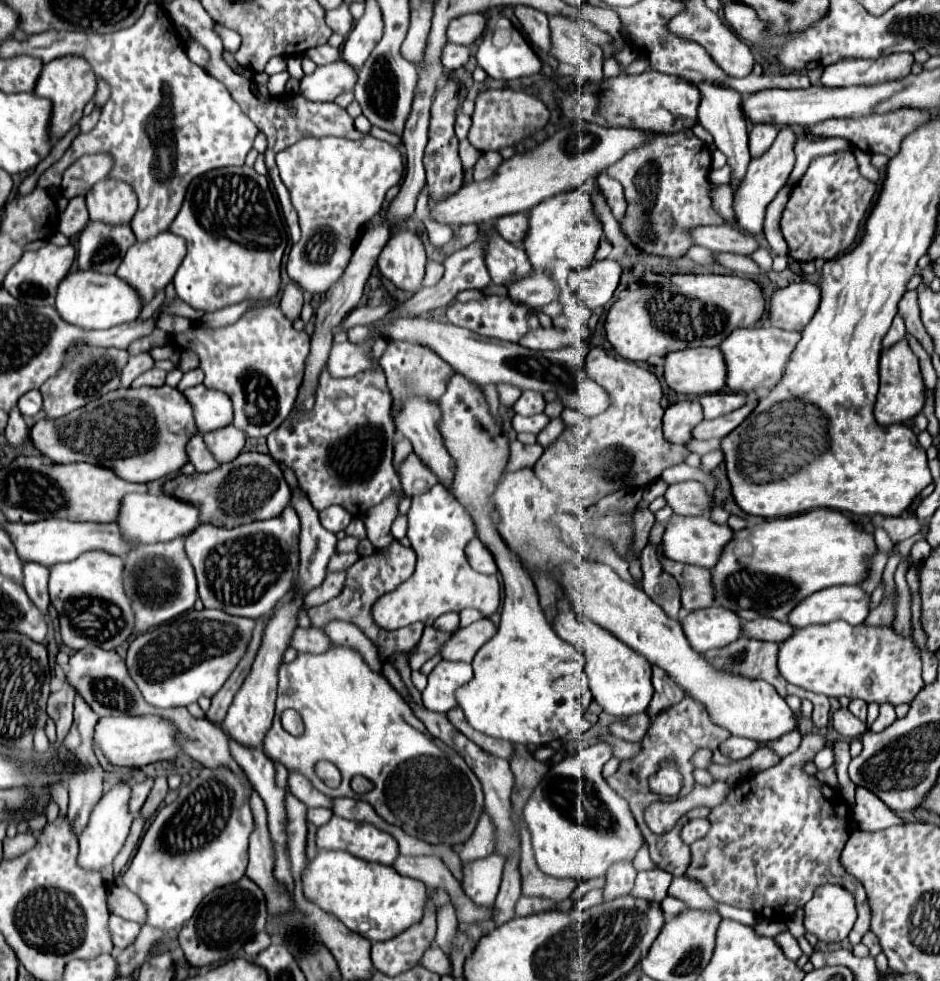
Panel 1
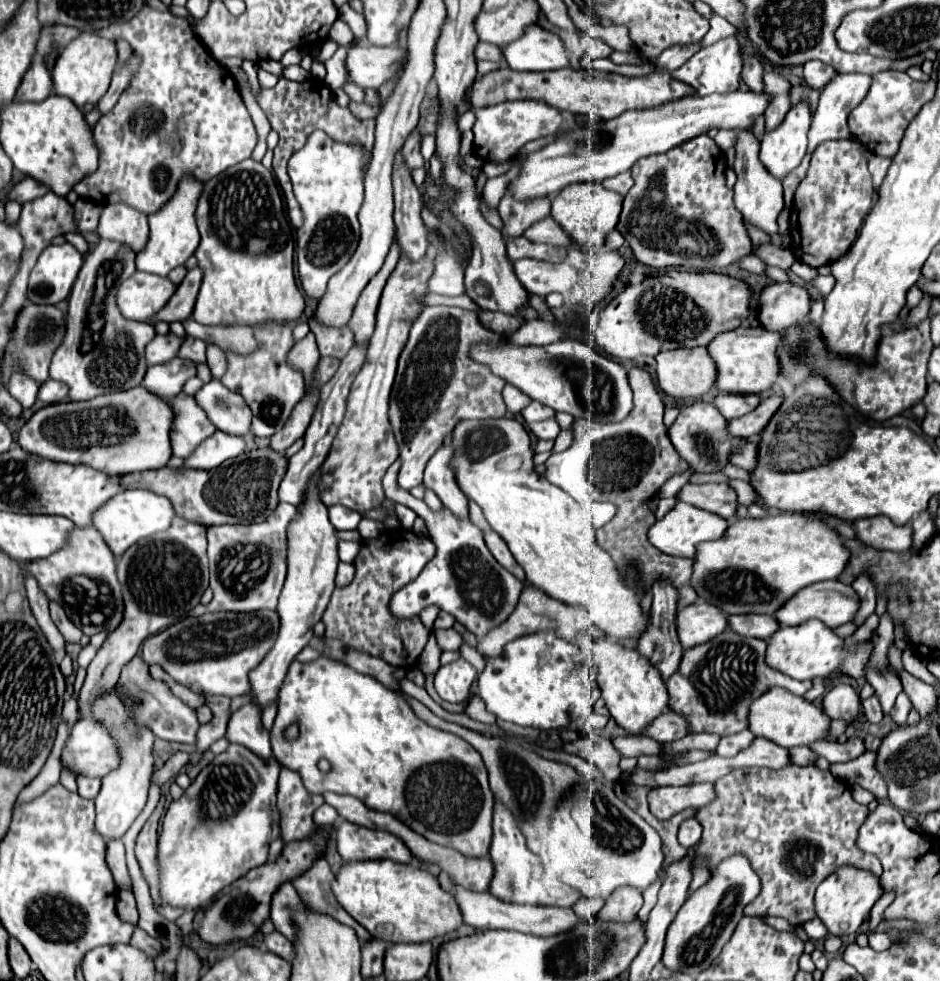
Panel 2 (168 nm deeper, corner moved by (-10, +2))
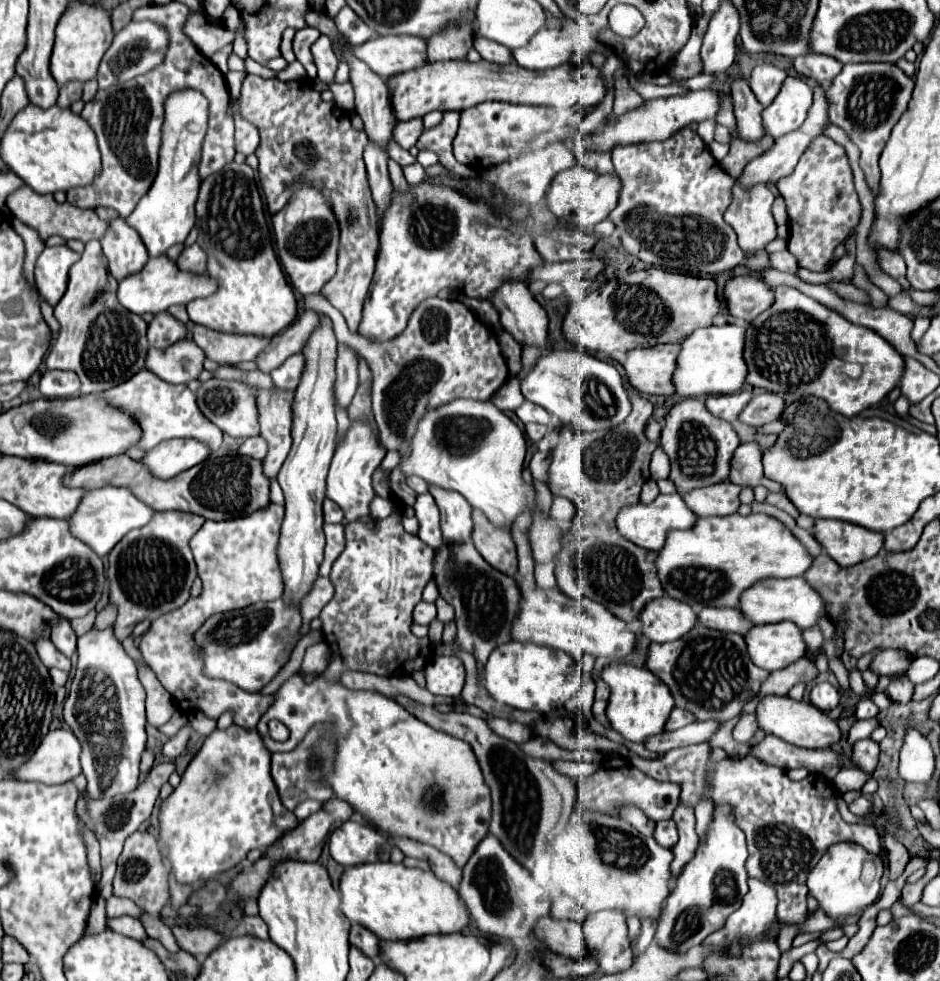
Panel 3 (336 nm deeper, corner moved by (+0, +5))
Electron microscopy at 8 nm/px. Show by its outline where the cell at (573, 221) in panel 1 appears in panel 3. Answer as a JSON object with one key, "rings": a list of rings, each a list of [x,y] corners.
{"rings":[[[576,163],[574,167],[560,171],[552,179],[550,191],[546,193],[546,203],[556,217],[562,217],[566,221],[574,221],[576,225],[588,229],[600,221],[604,221],[610,215],[610,211],[618,203],[620,187],[622,187],[620,177],[614,171],[600,175],[594,169],[584,169],[584,165]]]}

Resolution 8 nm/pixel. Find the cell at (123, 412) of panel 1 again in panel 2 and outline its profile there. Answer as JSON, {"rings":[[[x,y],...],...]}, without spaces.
{"rings":[[[136,386],[126,392],[112,392],[84,402],[58,402],[38,410],[20,430],[18,444],[40,458],[56,462],[86,464],[110,476],[158,470],[172,458],[170,428],[174,408],[162,398]]]}

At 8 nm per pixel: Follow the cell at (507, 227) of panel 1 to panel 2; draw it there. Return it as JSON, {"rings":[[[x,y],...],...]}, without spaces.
{"rings":[[[542,218],[542,220],[534,222],[524,232],[524,236],[536,244],[540,242],[540,244],[554,244],[554,246],[572,246],[572,242],[564,234],[564,230],[558,224],[554,224],[554,220],[550,220],[550,218]]]}

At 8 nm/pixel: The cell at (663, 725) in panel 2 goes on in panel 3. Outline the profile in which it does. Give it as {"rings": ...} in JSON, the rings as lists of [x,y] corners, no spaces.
{"rings":[[[674,707],[672,713],[670,713],[670,719],[668,719],[668,723],[666,723],[666,731],[680,729],[680,727],[692,723],[692,721],[696,721],[696,717],[692,717],[692,713],[688,713],[686,709],[678,709],[678,707]]]}

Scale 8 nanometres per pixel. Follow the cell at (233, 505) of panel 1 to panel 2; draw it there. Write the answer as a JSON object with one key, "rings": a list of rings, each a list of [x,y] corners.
{"rings":[[[258,448],[226,460],[212,470],[160,468],[120,476],[126,488],[146,488],[170,498],[180,518],[202,526],[218,524],[258,524],[278,506],[278,488],[288,470],[288,460],[272,448]]]}

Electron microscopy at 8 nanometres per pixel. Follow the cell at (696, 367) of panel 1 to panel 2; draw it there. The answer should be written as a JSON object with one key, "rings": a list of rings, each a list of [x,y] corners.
{"rings":[[[706,346],[678,348],[678,350],[660,352],[656,356],[656,378],[658,386],[672,398],[702,398],[704,394],[708,394],[708,390],[714,388],[716,368],[714,360],[710,360],[710,354],[706,352]]]}

